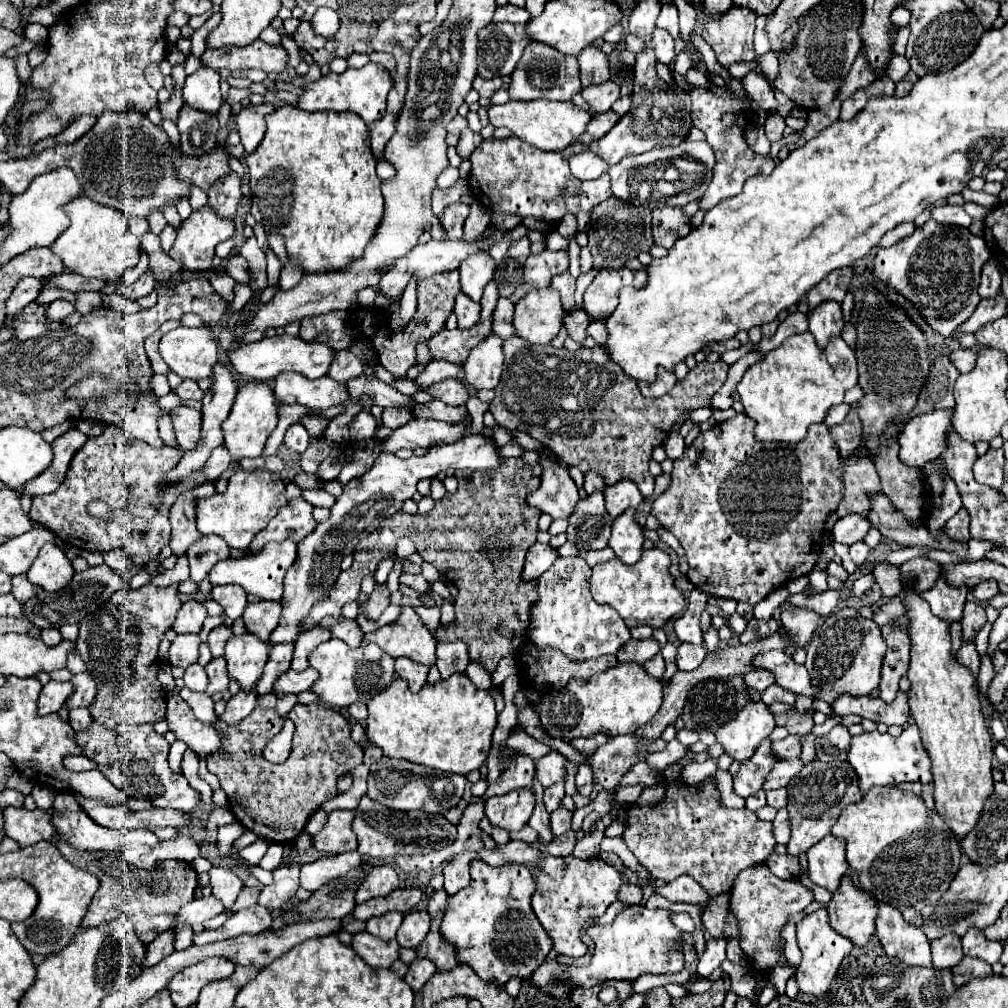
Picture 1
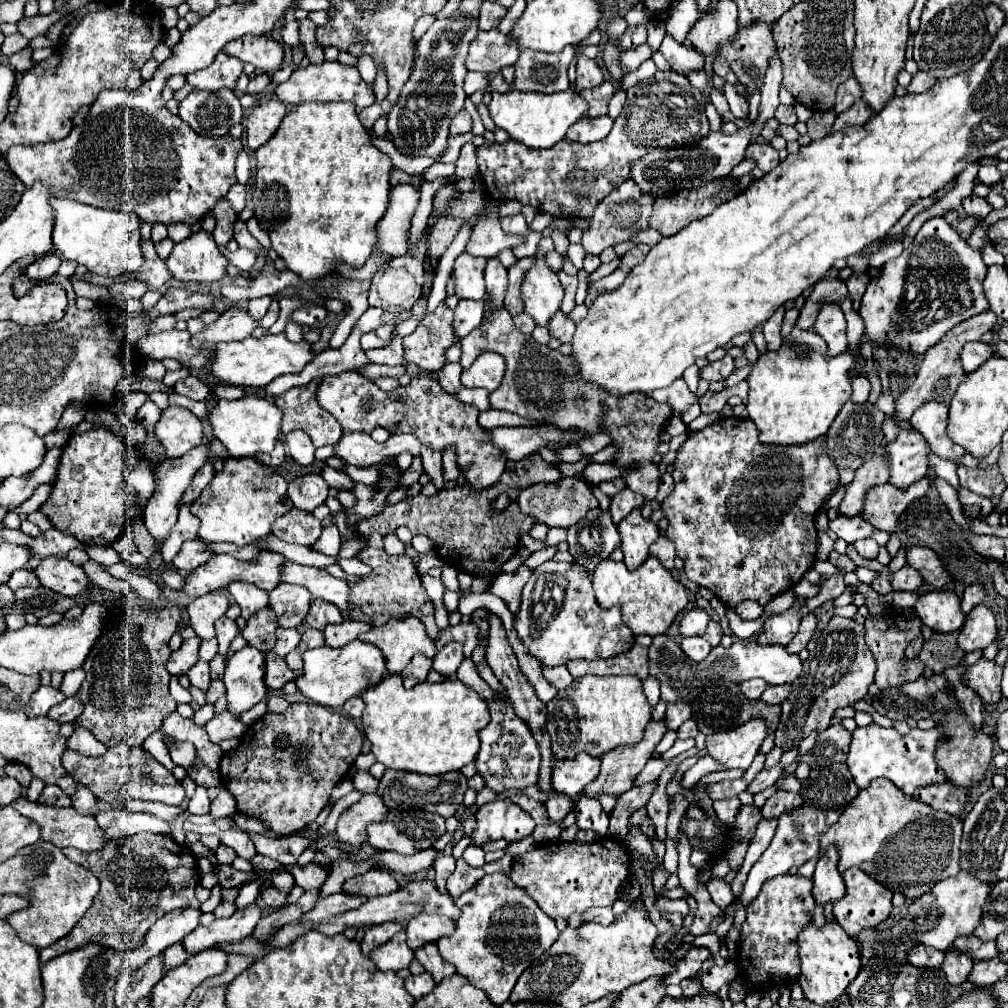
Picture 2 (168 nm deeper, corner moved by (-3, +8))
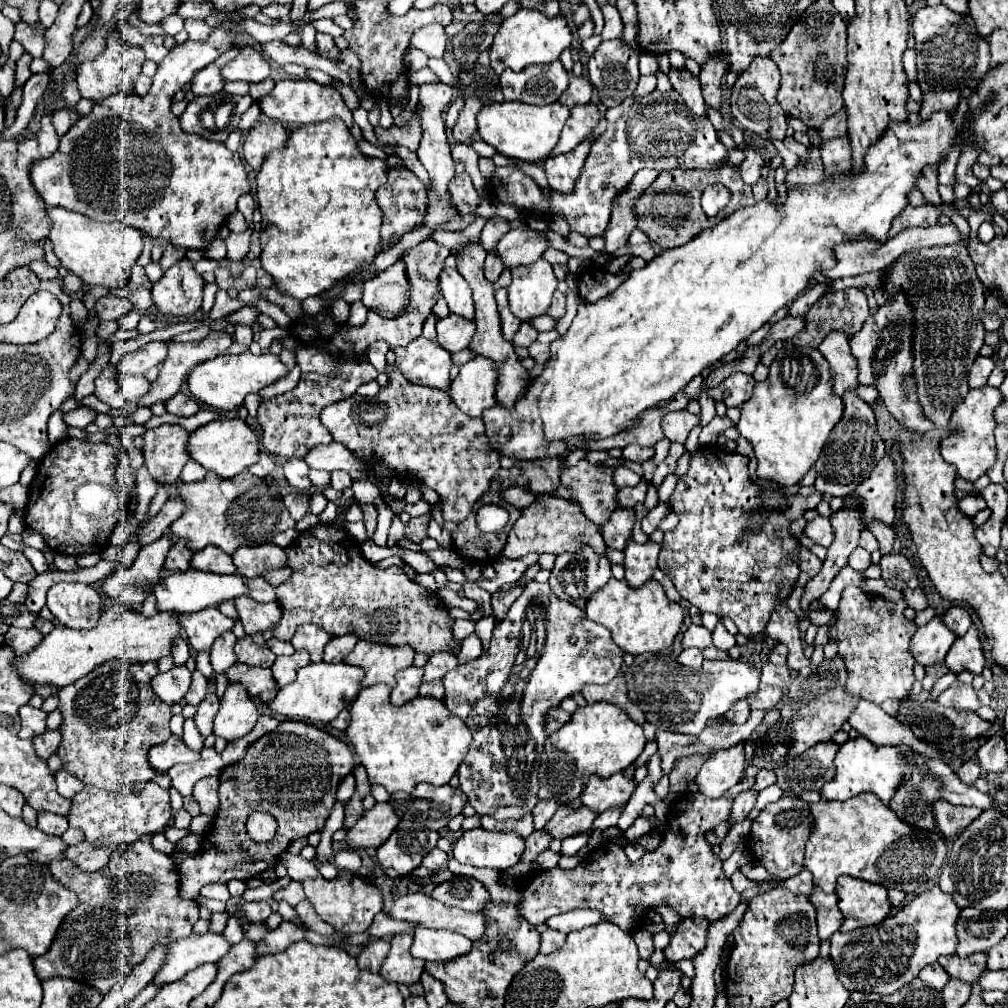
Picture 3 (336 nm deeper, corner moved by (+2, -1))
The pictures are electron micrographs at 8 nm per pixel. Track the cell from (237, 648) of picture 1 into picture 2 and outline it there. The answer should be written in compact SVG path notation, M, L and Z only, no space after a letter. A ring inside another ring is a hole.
M245 647L237 651L231 659L227 659L227 669L223 683L227 687L227 711L235 717L253 709L259 701L265 699L267 689L263 683L265 675L265 659L263 653L257 653L253 647Z

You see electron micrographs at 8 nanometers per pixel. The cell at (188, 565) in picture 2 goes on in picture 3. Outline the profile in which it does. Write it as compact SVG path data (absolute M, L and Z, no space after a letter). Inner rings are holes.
M206 546L204 550L194 552L190 570L202 570L202 572L216 572L216 574L234 574L236 566L232 564L232 558L224 554L224 550L216 546Z

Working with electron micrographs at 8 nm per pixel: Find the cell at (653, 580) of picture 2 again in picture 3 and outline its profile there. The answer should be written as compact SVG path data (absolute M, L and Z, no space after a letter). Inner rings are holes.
M610 578L586 604L586 614L590 620L606 626L612 630L612 640L630 654L644 654L644 652L660 652L670 648L680 626L684 620L684 608L678 602L668 600L664 588L654 578L648 580L640 590L630 588L624 580Z

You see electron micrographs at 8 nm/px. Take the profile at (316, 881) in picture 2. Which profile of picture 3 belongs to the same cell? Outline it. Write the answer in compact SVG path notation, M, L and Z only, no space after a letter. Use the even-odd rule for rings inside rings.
M292 880L286 888L282 888L274 894L274 900L286 900L290 906L296 906L300 900L304 900L304 886L300 886L300 882Z

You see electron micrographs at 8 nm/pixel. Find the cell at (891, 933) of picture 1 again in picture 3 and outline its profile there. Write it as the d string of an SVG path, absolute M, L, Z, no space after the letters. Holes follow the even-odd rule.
M934 962L934 964L924 966L924 970L920 970L920 980L922 980L926 986L930 986L930 988L942 990L950 978L948 978L946 970L944 970L938 962Z

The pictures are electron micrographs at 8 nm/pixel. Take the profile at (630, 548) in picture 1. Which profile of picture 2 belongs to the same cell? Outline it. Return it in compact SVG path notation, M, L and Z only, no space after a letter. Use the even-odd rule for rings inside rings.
M633 509L633 513L629 513L629 517L625 517L617 529L621 533L621 551L625 553L625 565L629 571L633 571L649 557L649 547L659 537L659 529L651 519L641 517L641 509Z

